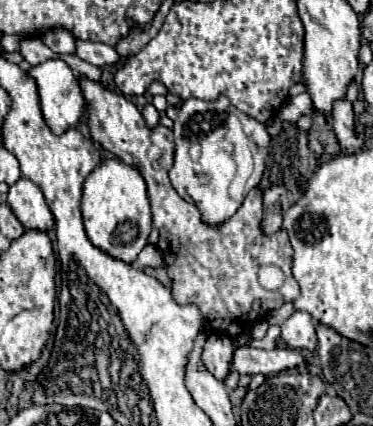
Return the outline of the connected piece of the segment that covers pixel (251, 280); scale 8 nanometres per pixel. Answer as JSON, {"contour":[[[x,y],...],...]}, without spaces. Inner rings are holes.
{"contour":[[[79,78],[81,82],[81,92],[85,98],[85,106],[87,106],[87,126],[89,126],[89,134],[91,138],[101,144],[105,150],[109,150],[111,154],[115,154],[121,162],[133,166],[139,170],[139,174],[145,178],[147,182],[147,194],[151,200],[151,210],[153,210],[153,226],[161,232],[159,234],[159,242],[157,248],[163,254],[165,260],[165,270],[169,272],[171,278],[171,288],[173,288],[173,298],[179,304],[197,304],[207,320],[207,326],[213,332],[221,332],[223,336],[229,338],[237,338],[241,334],[249,334],[253,324],[261,318],[267,316],[269,310],[283,306],[285,302],[293,302],[299,296],[299,286],[291,274],[291,264],[293,264],[293,250],[289,244],[289,238],[285,234],[285,230],[275,232],[273,236],[263,236],[261,232],[261,216],[263,216],[263,194],[259,188],[251,190],[245,198],[245,202],[241,204],[241,208],[219,228],[211,228],[205,222],[201,222],[199,210],[195,204],[185,202],[183,198],[177,196],[177,192],[173,190],[171,182],[169,182],[169,168],[173,164],[173,130],[165,128],[165,126],[157,126],[153,132],[145,126],[141,112],[137,110],[137,106],[129,100],[125,100],[123,94],[117,92],[109,92],[107,88],[103,88],[99,82],[89,80],[89,78]],[[265,264],[275,264],[285,272],[285,284],[279,290],[265,290],[261,288],[259,280],[257,280],[257,272],[261,266]]]}

